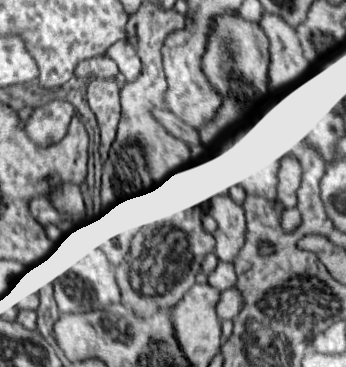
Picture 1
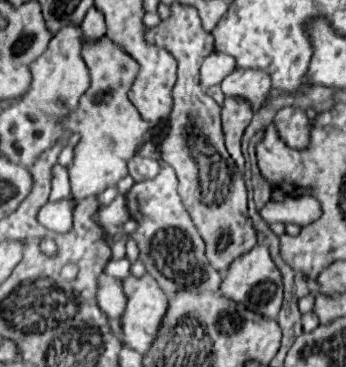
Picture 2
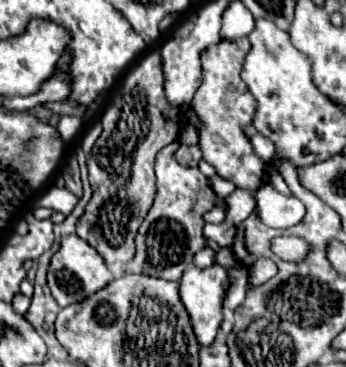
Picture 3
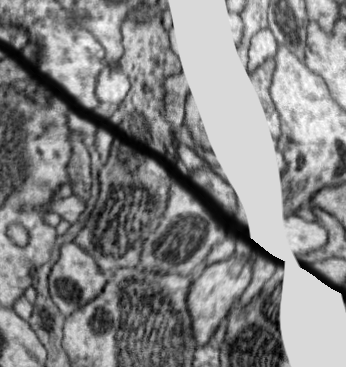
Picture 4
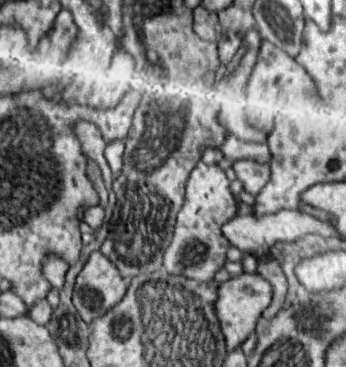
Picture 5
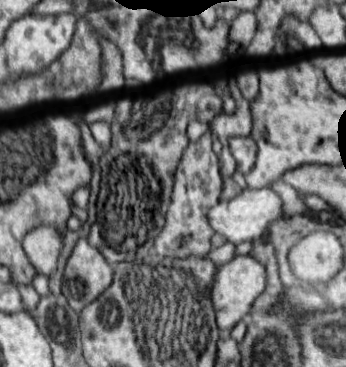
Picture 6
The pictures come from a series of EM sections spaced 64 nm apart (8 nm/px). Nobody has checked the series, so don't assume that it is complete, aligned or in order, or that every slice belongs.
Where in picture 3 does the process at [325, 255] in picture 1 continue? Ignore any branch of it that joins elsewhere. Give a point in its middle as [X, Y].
[339, 257]

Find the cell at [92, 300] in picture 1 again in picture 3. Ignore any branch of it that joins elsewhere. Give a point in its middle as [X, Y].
[78, 271]

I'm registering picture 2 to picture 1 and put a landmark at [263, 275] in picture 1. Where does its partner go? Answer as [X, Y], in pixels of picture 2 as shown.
[83, 270]

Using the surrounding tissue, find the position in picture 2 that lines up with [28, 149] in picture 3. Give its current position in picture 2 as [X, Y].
[332, 136]

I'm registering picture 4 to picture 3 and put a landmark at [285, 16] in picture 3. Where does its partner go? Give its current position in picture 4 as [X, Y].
[297, 36]

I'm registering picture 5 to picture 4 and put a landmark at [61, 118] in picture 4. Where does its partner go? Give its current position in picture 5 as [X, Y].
[77, 131]

